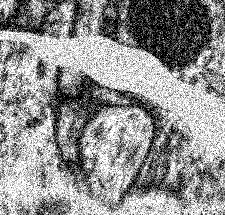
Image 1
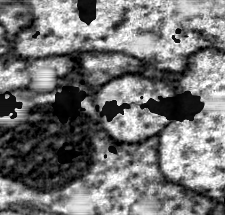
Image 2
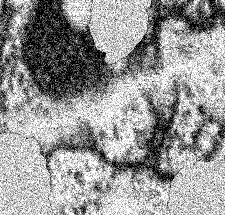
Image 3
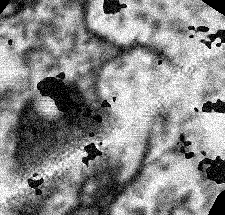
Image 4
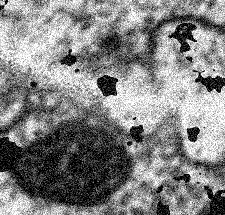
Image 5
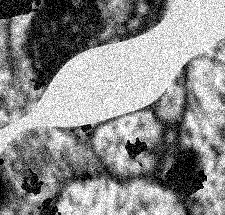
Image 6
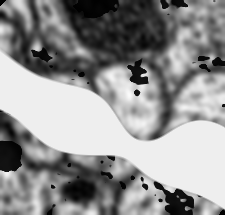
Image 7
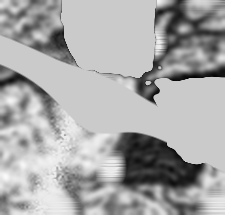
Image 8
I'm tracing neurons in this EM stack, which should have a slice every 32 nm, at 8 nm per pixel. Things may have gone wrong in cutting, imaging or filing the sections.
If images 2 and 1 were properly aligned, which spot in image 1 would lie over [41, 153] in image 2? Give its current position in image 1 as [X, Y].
[172, 18]

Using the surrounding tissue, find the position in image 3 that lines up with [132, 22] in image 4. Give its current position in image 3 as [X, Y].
[90, 177]

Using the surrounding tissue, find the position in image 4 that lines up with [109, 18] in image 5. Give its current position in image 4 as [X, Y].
[188, 127]

